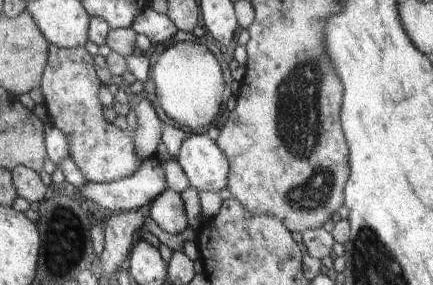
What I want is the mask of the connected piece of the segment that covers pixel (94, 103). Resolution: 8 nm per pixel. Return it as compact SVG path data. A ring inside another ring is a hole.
M50 45L50 62L40 88L45 93L46 108L52 115L53 124L68 134L71 156L78 162L89 181L105 184L136 175L146 160L137 154L135 134L116 127L113 122L104 118L105 107L100 99L102 87L96 59L88 49Z

